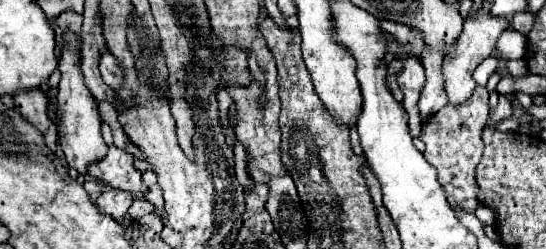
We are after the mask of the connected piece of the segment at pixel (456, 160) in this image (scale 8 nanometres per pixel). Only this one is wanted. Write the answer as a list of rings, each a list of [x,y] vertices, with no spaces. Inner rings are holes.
[[[478,86],[474,94],[460,106],[450,104],[440,109],[422,124],[420,140],[426,144],[424,158],[430,166],[438,170],[438,182],[446,194],[446,200],[452,208],[462,208],[468,214],[474,214],[478,206],[478,184],[474,178],[474,170],[482,158],[482,130],[488,124],[488,92],[484,86]]]

